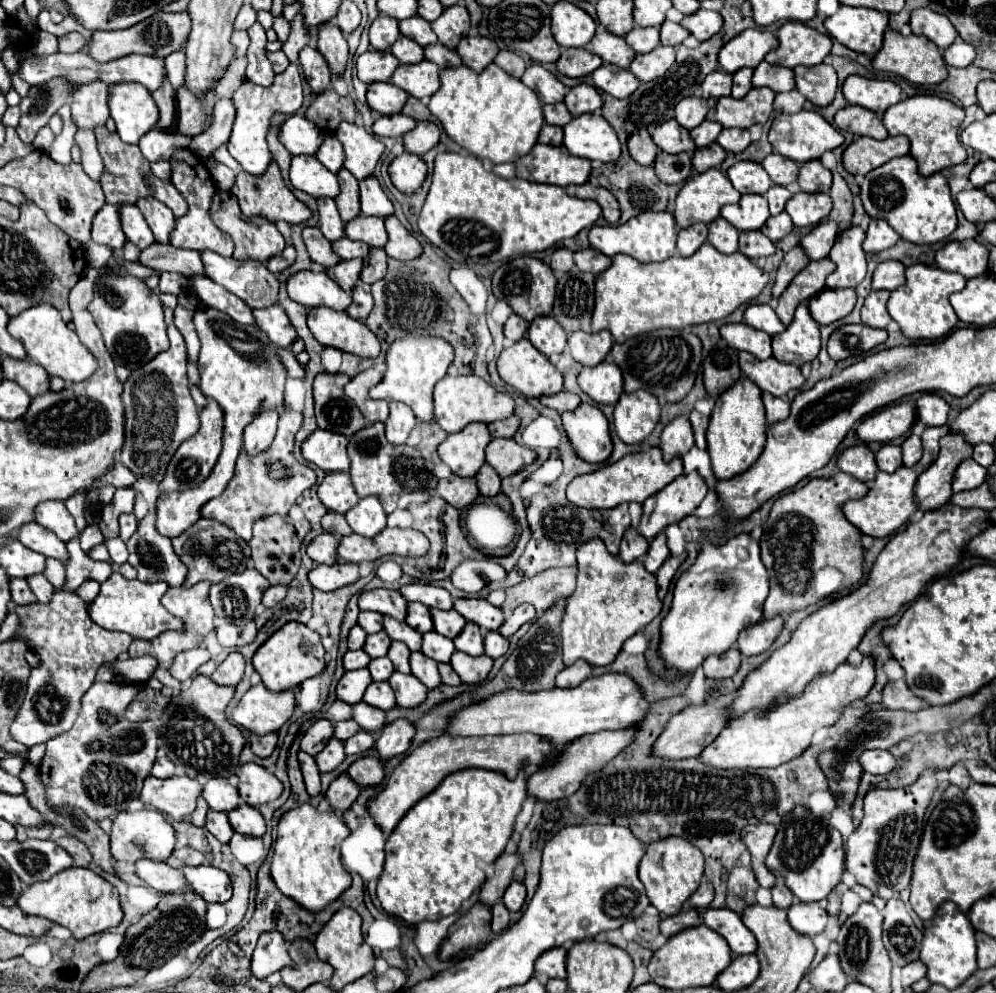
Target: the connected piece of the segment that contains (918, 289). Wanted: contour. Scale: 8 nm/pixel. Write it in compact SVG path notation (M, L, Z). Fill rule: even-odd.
M912 264L906 268L906 284L896 288L888 300L890 316L900 324L902 334L910 340L938 340L946 336L958 322L956 312L952 310L948 296L960 292L966 286L966 278L932 268L926 264Z

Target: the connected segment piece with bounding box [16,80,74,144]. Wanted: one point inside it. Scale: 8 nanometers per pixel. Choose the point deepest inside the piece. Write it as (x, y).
(42, 101)

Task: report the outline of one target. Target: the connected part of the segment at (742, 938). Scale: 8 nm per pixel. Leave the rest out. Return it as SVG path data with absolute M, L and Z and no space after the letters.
M708 908L704 912L704 924L712 928L714 932L718 932L720 936L724 936L736 956L756 952L758 944L756 944L754 934L744 926L742 918L730 908L718 908L718 910Z

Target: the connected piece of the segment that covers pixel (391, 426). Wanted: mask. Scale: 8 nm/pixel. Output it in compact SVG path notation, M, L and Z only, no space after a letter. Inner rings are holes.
M390 402L390 416L386 420L386 438L390 444L406 444L410 430L416 426L416 416L402 402Z

